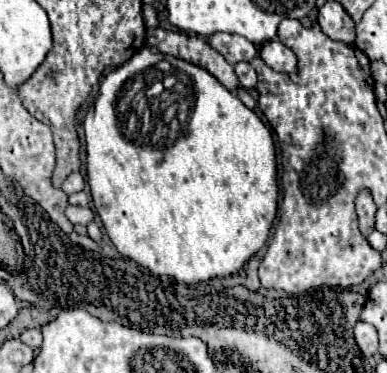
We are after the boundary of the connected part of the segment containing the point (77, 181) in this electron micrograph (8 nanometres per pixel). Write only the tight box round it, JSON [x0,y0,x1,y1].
[63,173,85,195]

